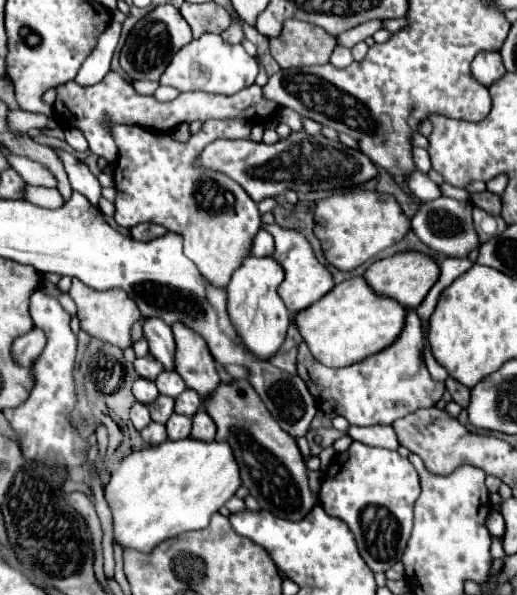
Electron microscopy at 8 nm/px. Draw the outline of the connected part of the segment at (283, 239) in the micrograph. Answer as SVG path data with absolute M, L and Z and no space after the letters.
M262 224L261 227L275 237L275 253L273 253L273 257L285 269L285 279L279 285L277 293L283 299L283 303L289 309L291 315L295 315L295 313L307 309L309 305L317 303L325 293L329 293L333 289L333 277L331 277L331 273L325 269L325 265L321 265L315 259L309 241L301 233L289 231L289 229L281 229L279 225Z

